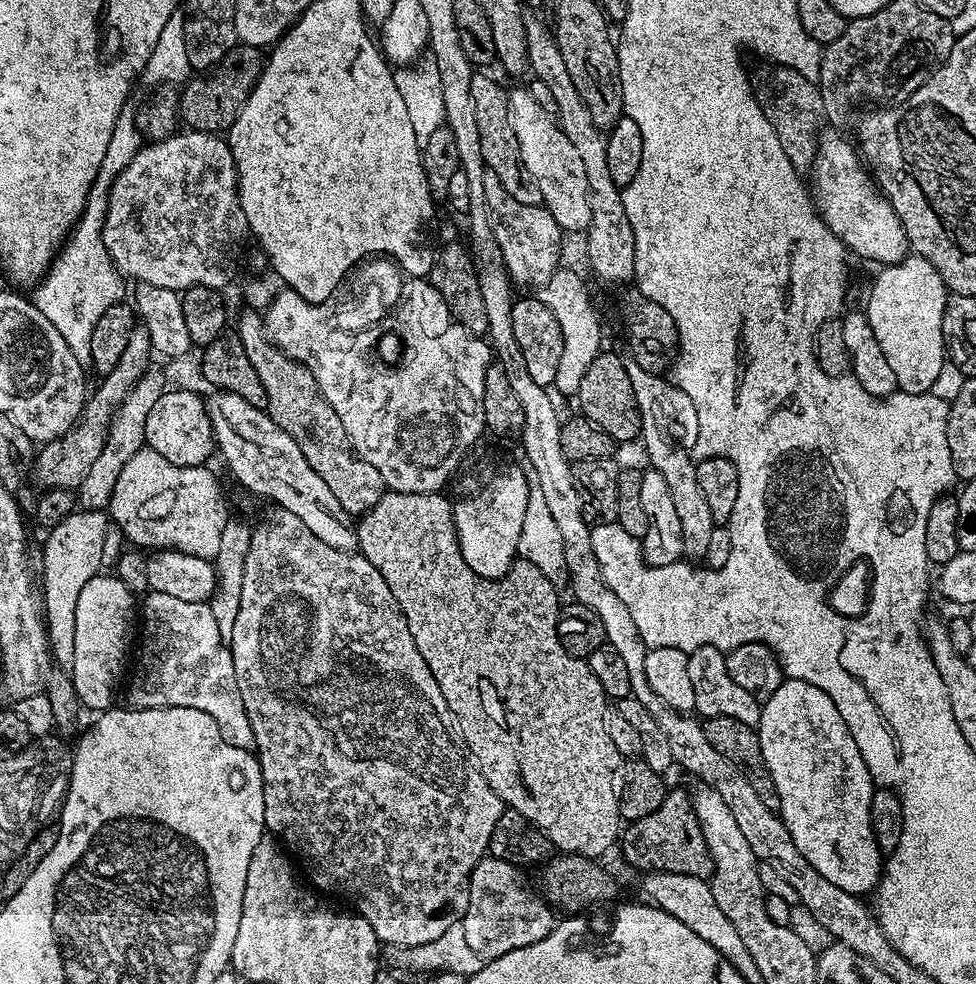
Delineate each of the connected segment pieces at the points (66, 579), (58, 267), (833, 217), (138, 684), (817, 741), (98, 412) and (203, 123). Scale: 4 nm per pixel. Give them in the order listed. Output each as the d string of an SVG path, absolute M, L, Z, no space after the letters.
M73 510L62 522L58 522L47 533L44 540L44 596L42 592L42 615L46 625L48 645L52 649L52 659L61 669L71 669L74 662L74 610L78 606L78 594L90 578L101 575L100 563L104 560L104 539L110 529L110 517L107 511Z
M125 106L120 109L120 117L114 126L114 134L110 134L110 143L106 145L106 154L102 157L102 166L96 185L90 190L84 212L77 220L75 228L68 233L51 268L44 273L35 285L34 303L46 319L54 325L54 330L66 338L66 346L70 346L70 354L78 358L78 362L87 365L90 361L90 338L98 326L98 318L112 304L121 299L124 292L125 277L114 266L110 254L104 245L102 230L108 209L108 195L112 184L130 166L134 154L142 147L142 129L138 123L137 109Z
M825 131L820 137L820 147L816 149L816 161L810 169L810 195L818 209L818 216L826 227L844 243L845 249L864 260L873 260L876 266L898 264L909 255L908 239L902 228L902 222L898 214L894 214L894 206L888 197L880 191L875 180L872 179L861 153L855 147L852 148L836 132Z
M149 591L142 600L142 620L144 616L144 629L138 632L138 652L140 648L140 657L135 657L134 667L131 669L130 675L126 680L126 692L128 688L127 703L134 708L193 708L194 710L202 710L206 714L210 714L210 718L214 718L214 722L218 722L220 733L224 735L234 746L239 748L255 749L256 738L254 730L250 726L250 718L246 714L246 706L242 702L242 694L238 690L238 678L234 674L234 658L232 657L231 647L226 643L226 636L220 633L220 624L216 621L216 616L212 613L212 604L208 602L185 602L183 598L174 598L170 594L162 594L161 592Z
M785 678L778 690L763 701L758 731L762 758L770 770L770 778L774 778L780 799L778 815L786 830L790 830L798 854L802 854L826 882L834 882L840 890L858 897L863 897L864 892L871 893L879 885L882 875L882 853L870 826L870 802L874 791L872 775L862 754L858 754L854 734L846 730L846 722L842 722L842 714L838 714L838 706L830 702L830 694L818 690L818 686L810 686L810 682Z
M143 326L133 327L130 342L126 342L126 350L122 350L122 358L118 358L114 370L110 370L101 379L104 381L93 392L91 389L76 425L66 434L54 438L39 449L40 453L36 456L36 480L40 484L44 484L45 489L79 489L82 478L86 478L86 473L89 472L90 466L94 466L98 454L102 454L102 446L108 437L108 428L112 424L112 417L120 408L121 402L127 399L132 386L147 371L148 356L152 355L152 343L148 331Z
M237 43L220 59L219 64L209 68L203 75L196 74L187 81L184 93L178 96L178 116L193 132L227 133L238 111L238 102L243 102L254 90L264 69L266 56L261 49L249 44Z

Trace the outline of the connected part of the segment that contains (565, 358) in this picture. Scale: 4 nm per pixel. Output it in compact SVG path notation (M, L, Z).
M559 267L556 273L539 289L538 299L554 314L560 327L560 357L555 387L565 394L579 393L582 374L590 370L590 362L602 351L600 345L600 320L592 309L592 300L588 297L586 280L572 274L570 270Z

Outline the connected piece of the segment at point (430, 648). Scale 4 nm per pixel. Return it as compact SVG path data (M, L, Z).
M385 491L383 498L374 505L369 512L365 512L359 517L358 523L355 525L357 532L357 542L359 544L358 551L361 556L365 556L370 562L370 566L374 566L374 570L378 570L382 574L382 578L386 578L386 586L390 586L390 594L394 594L394 598L398 602L398 606L402 610L404 617L408 619L410 626L410 634L414 638L414 646L418 646L418 654L422 654L422 658L426 658L426 666L430 666L430 674L434 674L434 682L438 682L438 690L442 690L442 698L446 698L446 706L450 706L450 710L456 716L456 724L460 728L460 732L464 735L464 744L468 747L472 754L473 760L476 761L476 767L480 769L480 773L486 778L486 782L494 790L494 794L498 794L498 798L509 809L517 811L522 818L526 819L542 833L550 842L553 849L559 850L564 854L573 856L587 856L589 858L600 858L603 852L608 852L611 848L617 847L618 841L622 835L622 821L620 819L620 793L618 791L618 773L622 767L622 757L618 746L614 742L610 742L610 734L608 733L608 725L606 723L606 709L609 707L610 701L608 695L602 690L602 685L598 683L598 678L594 678L594 670L590 670L587 659L570 654L562 646L562 642L558 638L558 630L556 623L560 621L560 609L562 607L562 599L558 593L557 585L550 582L550 578L546 578L546 574L542 574L542 570L538 570L538 566L534 566L528 560L523 558L517 559L513 563L512 568L500 580L483 580L482 577L476 576L474 570L470 570L470 566L466 566L466 562L460 553L458 546L458 538L456 537L456 528L452 524L452 502L447 495L440 492L423 492L422 494L410 494L409 492Z

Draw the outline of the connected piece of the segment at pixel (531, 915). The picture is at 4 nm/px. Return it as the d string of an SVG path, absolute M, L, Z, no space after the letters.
M488 854L474 866L470 874L470 902L462 923L468 944L485 962L502 958L502 954L510 954L510 950L522 950L522 946L534 946L534 942L542 942L542 938L546 938L546 934L550 934L554 927L553 909L549 901L543 895L535 896L530 889L523 888L524 880L515 866L512 860L502 860Z

